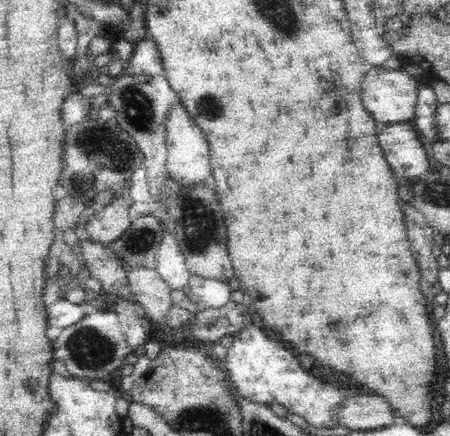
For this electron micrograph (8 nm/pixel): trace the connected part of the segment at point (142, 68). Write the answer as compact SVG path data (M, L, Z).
M148 31L142 41L134 46L134 52L130 57L129 63L124 66L124 71L129 75L137 73L139 75L152 76L163 73L164 67L159 44Z

